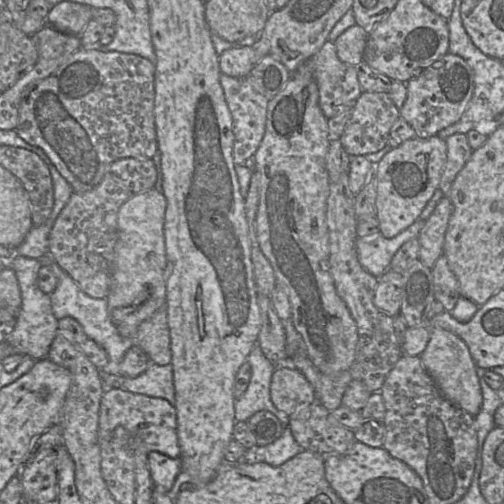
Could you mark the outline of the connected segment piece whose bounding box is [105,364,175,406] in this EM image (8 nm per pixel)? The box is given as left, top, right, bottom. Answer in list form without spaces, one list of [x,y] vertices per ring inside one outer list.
[[[151,364],[136,377],[105,375],[106,389],[120,387],[122,390],[154,398],[162,398],[175,406],[175,389],[171,364]]]

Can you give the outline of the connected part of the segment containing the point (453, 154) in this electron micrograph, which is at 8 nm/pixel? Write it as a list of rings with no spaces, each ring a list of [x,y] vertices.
[[[452,134],[445,140],[447,144],[447,161],[438,188],[444,193],[444,196],[448,196],[456,176],[466,165],[474,150],[468,143],[467,134]]]

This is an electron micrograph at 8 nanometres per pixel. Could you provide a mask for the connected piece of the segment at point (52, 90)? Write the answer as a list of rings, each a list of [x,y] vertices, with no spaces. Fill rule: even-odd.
[[[81,48],[50,76],[29,84],[21,95],[16,133],[41,148],[74,193],[94,188],[109,166],[121,158],[149,158],[157,152],[154,116],[155,65],[136,54]]]

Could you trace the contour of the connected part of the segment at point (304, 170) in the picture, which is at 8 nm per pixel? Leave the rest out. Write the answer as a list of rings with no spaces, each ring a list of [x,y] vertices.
[[[309,62],[292,72],[284,88],[268,101],[265,132],[253,155],[253,171],[259,174],[259,203],[256,234],[261,251],[270,262],[276,284],[287,294],[291,321],[305,344],[305,353],[322,374],[334,375],[348,370],[356,353],[356,324],[344,302],[337,295],[329,266],[329,232],[326,223],[330,181],[326,157],[330,146],[328,119],[319,107],[319,92]]]

